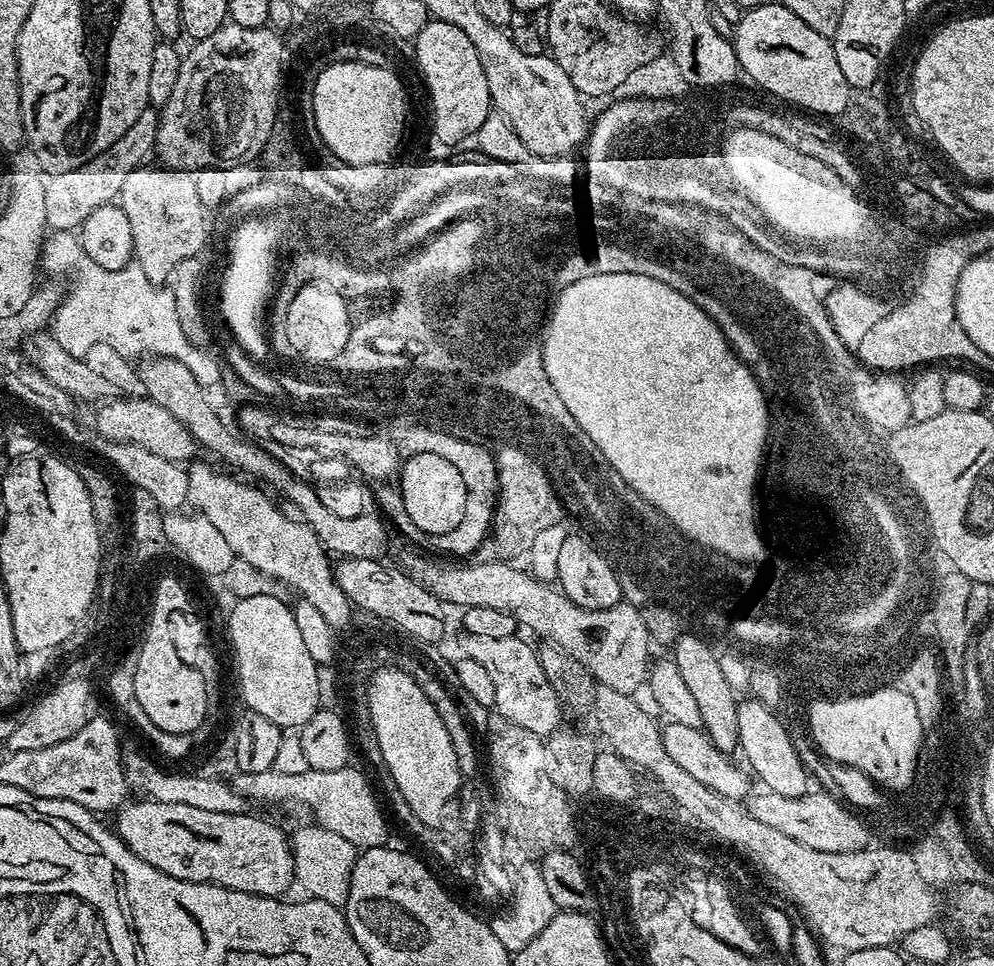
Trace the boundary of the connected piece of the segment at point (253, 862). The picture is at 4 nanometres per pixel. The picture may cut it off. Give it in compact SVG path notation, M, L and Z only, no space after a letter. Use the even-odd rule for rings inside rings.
M140 798L137 804L125 803L115 813L114 831L126 842L142 862L150 862L158 870L186 882L217 884L230 890L249 892L255 896L283 897L284 892L296 880L296 863L292 853L289 833L284 833L276 824L263 820L260 816L238 814L218 814L214 810L198 810L185 804L167 804L147 798Z

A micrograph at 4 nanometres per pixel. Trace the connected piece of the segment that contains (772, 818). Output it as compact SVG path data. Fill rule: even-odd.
M767 790L761 793L747 801L746 809L750 815L802 845L822 853L854 853L869 847L870 842L856 814L849 807L844 808L846 806L831 793L816 790L798 799L783 798Z

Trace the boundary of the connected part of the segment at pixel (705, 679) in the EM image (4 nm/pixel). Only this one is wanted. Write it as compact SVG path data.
M692 634L683 635L680 638L683 639L676 644L674 653L676 665L686 681L687 688L690 689L690 694L694 694L694 702L698 702L702 728L712 739L712 745L725 754L732 754L732 751L735 753L740 742L736 713L737 693L727 684L726 677L722 674L719 655L716 652L712 653L712 648L706 641L688 635Z

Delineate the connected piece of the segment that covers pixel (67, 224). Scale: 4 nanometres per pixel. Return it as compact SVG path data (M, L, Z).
M145 114L140 117L126 135L117 142L109 152L95 159L90 164L84 164L78 170L70 170L66 174L52 176L47 181L46 216L48 228L57 232L76 232L99 208L107 208L119 197L126 178L135 168L141 167L144 160L156 147L157 121Z

